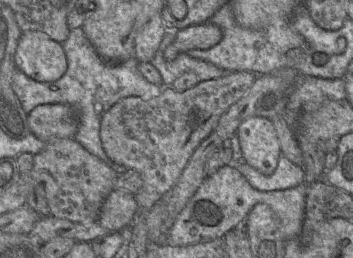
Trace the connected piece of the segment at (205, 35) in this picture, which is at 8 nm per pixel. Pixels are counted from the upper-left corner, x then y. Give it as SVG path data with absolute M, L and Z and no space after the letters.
M211 22L188 26L176 32L173 41L164 51L164 58L173 60L179 53L186 53L192 49L209 49L221 39L221 29Z

